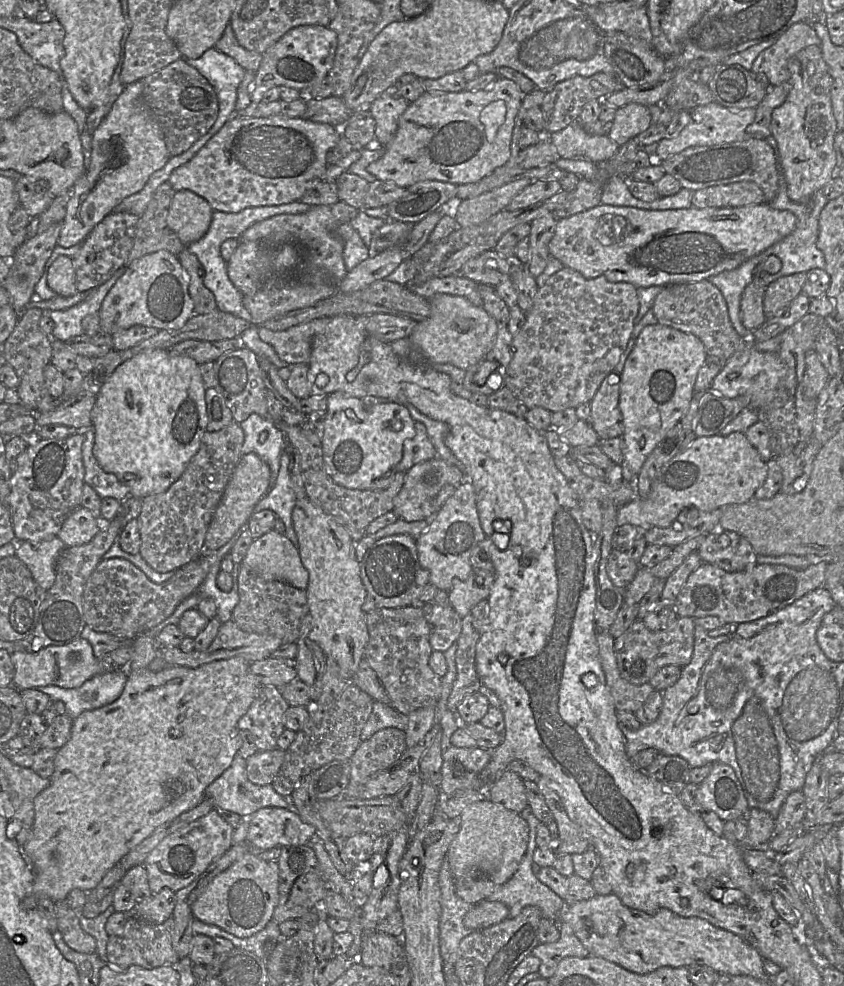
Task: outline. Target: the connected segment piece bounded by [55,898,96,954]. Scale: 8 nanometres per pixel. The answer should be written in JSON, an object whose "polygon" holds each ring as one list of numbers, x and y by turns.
{"polygon":[[67,898,55,902,55,913,58,931,71,949,85,954,96,951,95,938,82,929,79,917,74,914]]}

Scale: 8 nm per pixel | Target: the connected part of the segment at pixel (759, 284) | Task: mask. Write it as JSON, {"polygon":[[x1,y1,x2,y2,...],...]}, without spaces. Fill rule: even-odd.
{"polygon":[[755,277,742,293,741,322,749,331,754,331,767,320,763,309,763,298,767,284,761,278]]}

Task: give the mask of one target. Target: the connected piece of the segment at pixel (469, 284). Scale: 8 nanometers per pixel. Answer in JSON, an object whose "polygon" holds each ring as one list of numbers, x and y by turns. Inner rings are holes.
{"polygon":[[455,274,447,277,431,278,413,287,412,290,425,299,431,299,436,294,444,293,465,297,472,304,482,306,478,286,479,284,475,281,461,274]]}

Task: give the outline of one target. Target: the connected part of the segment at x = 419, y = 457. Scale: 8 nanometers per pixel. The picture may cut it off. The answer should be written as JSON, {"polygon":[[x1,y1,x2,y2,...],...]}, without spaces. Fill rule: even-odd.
{"polygon":[[416,421,415,428,414,438,407,440,404,444,403,458,398,466,398,471,407,473,414,465,437,456,426,426,422,422]]}

